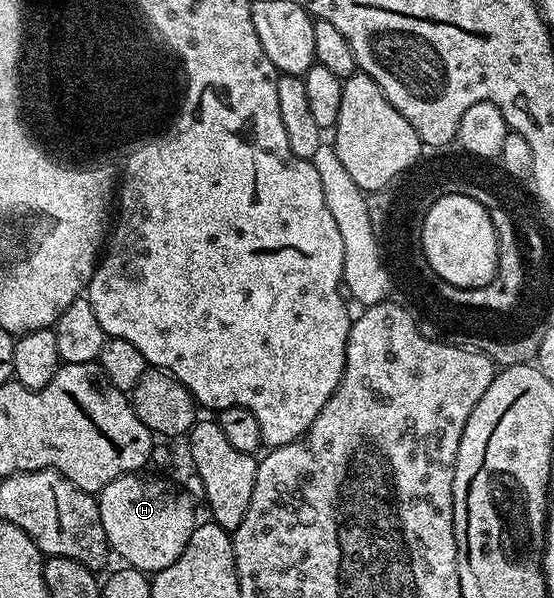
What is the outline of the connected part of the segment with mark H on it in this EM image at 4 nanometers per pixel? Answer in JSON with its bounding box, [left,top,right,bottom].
[98,473,196,572]

